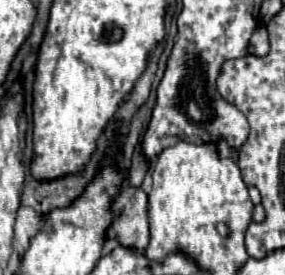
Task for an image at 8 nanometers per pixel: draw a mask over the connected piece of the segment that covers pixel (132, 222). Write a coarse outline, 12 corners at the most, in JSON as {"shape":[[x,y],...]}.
{"shape":[[125,185],[107,237],[145,251],[147,195]]}

